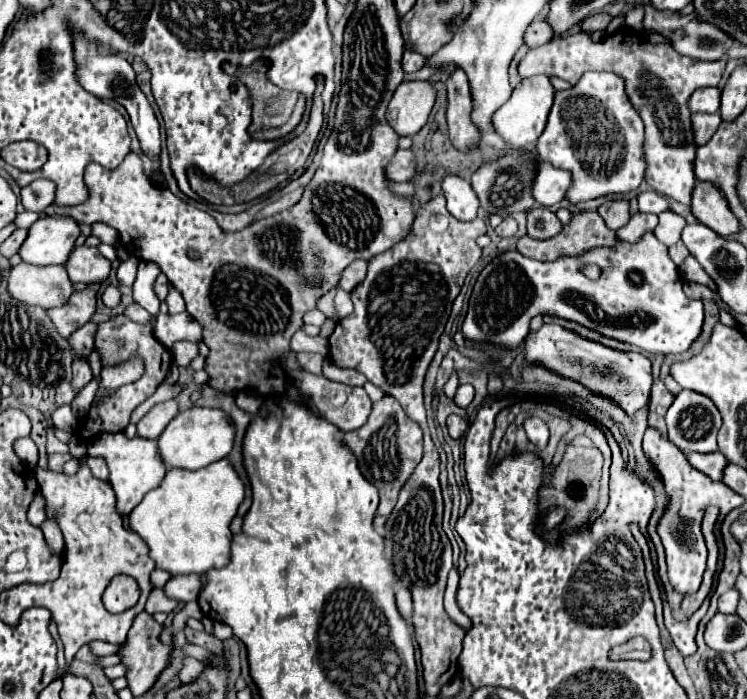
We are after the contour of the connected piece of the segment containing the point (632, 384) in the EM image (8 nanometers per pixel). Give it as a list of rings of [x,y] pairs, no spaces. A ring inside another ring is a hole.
[[[544,324],[538,332],[530,332],[524,340],[524,352],[528,364],[542,364],[544,368],[576,380],[600,394],[616,400],[626,412],[634,414],[650,400],[652,366],[650,360],[636,352],[616,352],[602,344],[590,342],[558,324]]]

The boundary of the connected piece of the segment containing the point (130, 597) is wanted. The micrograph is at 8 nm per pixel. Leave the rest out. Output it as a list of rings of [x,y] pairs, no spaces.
[[[118,575],[104,592],[104,606],[108,612],[122,612],[138,602],[138,584],[126,575]]]

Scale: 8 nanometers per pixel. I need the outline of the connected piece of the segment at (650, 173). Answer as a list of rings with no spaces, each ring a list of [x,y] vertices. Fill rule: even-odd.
[[[620,28],[614,34],[602,36],[600,40],[592,40],[592,36],[584,32],[564,38],[552,38],[544,46],[528,50],[528,54],[518,64],[518,74],[522,78],[530,78],[536,74],[544,74],[548,78],[556,76],[570,82],[572,86],[588,70],[606,70],[622,76],[626,84],[626,96],[646,126],[646,182],[658,194],[690,206],[692,190],[696,186],[694,158],[698,146],[694,144],[688,98],[696,88],[718,86],[724,68],[726,60],[700,62],[690,56],[678,54],[670,44],[650,44],[640,32],[632,28]]]

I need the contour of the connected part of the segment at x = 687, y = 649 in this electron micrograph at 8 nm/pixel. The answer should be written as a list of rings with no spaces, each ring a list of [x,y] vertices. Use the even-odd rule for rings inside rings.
[[[663,607],[664,624],[670,631],[672,640],[676,642],[676,648],[682,654],[694,654],[697,650],[694,636],[696,636],[698,625],[703,616],[691,616],[686,621],[678,621],[673,618],[670,607]]]

